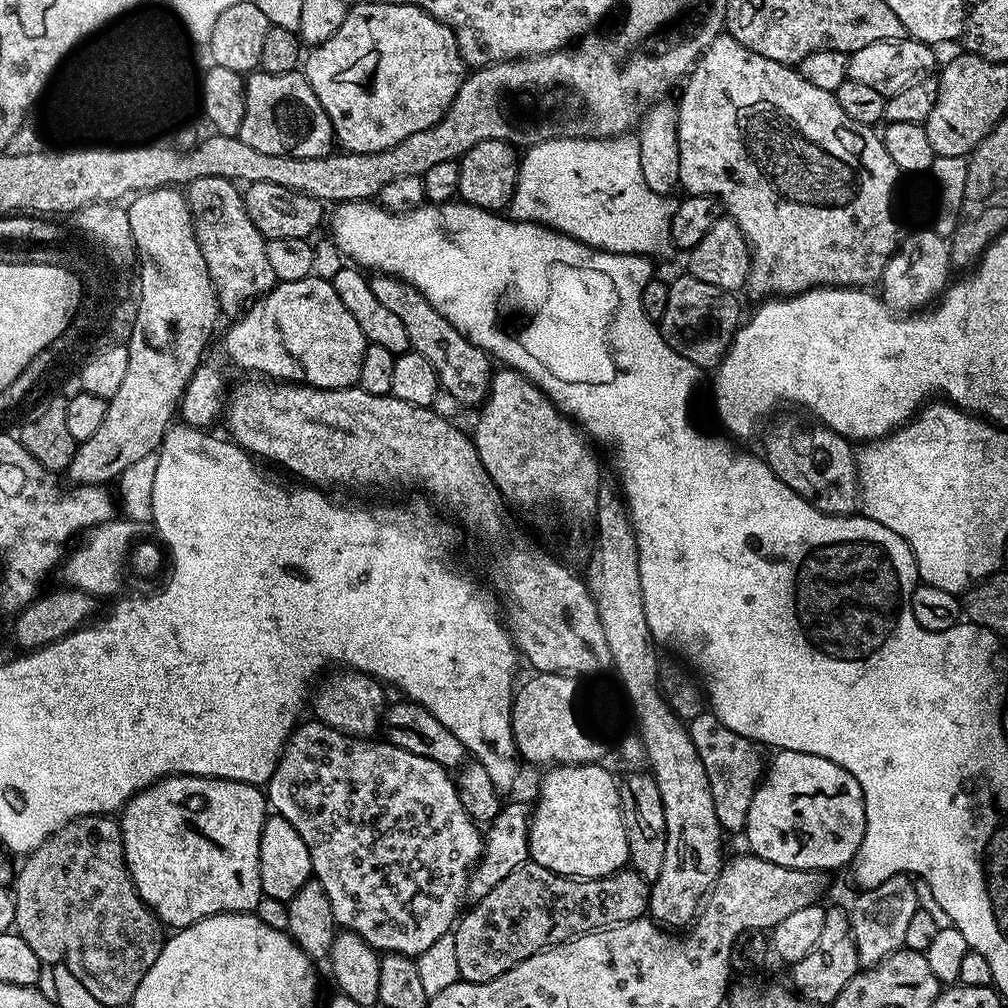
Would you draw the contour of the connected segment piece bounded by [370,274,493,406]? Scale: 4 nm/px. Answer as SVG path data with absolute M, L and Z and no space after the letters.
M376 274L371 277L370 283L374 298L378 298L378 302L386 306L386 310L391 310L402 321L409 349L422 354L422 358L426 358L426 362L434 366L436 383L443 392L450 394L450 398L454 398L457 405L479 405L488 395L488 383L492 380L493 369L488 368L488 364L490 365L488 353L474 347L465 336L458 334L458 330L454 330L454 326L450 326L450 322L446 322L446 318L442 318L430 306L421 292L405 284L403 280L398 280L394 276Z

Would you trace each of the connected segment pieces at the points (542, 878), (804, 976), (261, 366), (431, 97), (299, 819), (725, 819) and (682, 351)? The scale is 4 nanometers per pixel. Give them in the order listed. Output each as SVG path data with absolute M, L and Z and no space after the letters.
M531 862L518 866L514 874L498 882L498 886L494 886L486 898L475 901L471 905L472 909L459 917L451 935L454 938L454 955L458 958L460 980L469 980L472 984L490 982L506 974L506 970L518 966L518 962L555 944L565 944L567 940L588 932L599 932L602 928L639 920L648 911L649 887L649 881L631 870L621 870L597 880L573 880L571 876L559 876Z
M829 907L826 911L826 922L822 922L822 934L818 937L814 950L810 950L806 958L791 965L791 987L803 999L811 1000L813 1005L831 1006L834 998L838 998L838 993L842 991L842 986L846 986L846 982L850 982L850 978L854 978L861 971L862 965L854 946L854 934L848 918L849 913L845 909L843 912L840 908Z
M313 274L294 282L279 281L265 296L253 300L239 316L231 321L224 336L224 352L248 374L272 382L306 384L309 388L351 388L362 370L362 354L366 341L354 314L342 306L342 298L334 290L331 279L319 280Z
M404 2L404 4L353 3L348 9L342 26L338 26L338 34L334 34L334 38L326 38L326 42L315 45L309 52L312 53L309 56L307 53L303 61L302 74L308 79L308 84L314 90L318 102L322 102L322 110L326 110L330 118L335 143L345 152L381 152L390 146L398 146L402 138L410 138L410 134L418 134L418 130L426 130L434 126L446 114L450 102L454 102L466 75L466 65L460 56L456 35L441 20L436 20L429 12L422 11L410 2Z
M319 722L312 724L301 723L293 728L292 735L284 744L280 753L280 760L276 763L272 777L266 785L266 804L275 815L281 816L294 830L298 830L298 838L306 842L306 850L310 852L312 876L322 886L326 898L330 902L332 919L341 929L358 935L377 953L387 954L397 952L402 956L413 958L421 956L428 947L434 946L438 938L449 935L453 931L461 911L461 900L465 897L468 885L468 873L480 858L482 847L482 832L474 823L471 816L464 811L459 798L457 785L450 777L449 769L443 768L430 758L422 758L418 754L410 754L410 750L402 750L398 746L387 742L368 744L367 739L348 736L345 732L334 730L330 726Z
M705 710L686 724L690 738L694 744L694 750L702 762L702 770L706 770L706 782L710 786L710 798L714 798L714 814L718 814L718 822L725 833L743 833L746 826L746 818L750 810L750 802L754 798L756 789L766 772L766 756L762 753L761 745L755 740L746 738L742 734L734 734L711 711Z
M681 274L676 281L668 284L666 314L662 314L658 322L660 335L679 356L695 364L697 369L711 369L723 360L736 334L741 319L736 299L733 293L723 292L718 286L710 286L710 282Z

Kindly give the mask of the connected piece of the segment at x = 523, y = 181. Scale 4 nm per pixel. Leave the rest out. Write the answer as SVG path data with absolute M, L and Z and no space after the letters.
M631 135L614 136L607 140L547 140L531 145L525 152L528 153L525 156L523 153L518 164L516 189L510 201L511 219L543 224L545 228L553 228L555 232L572 236L602 252L649 258L673 255L670 234L673 201L646 186L646 178L642 178L640 145Z

